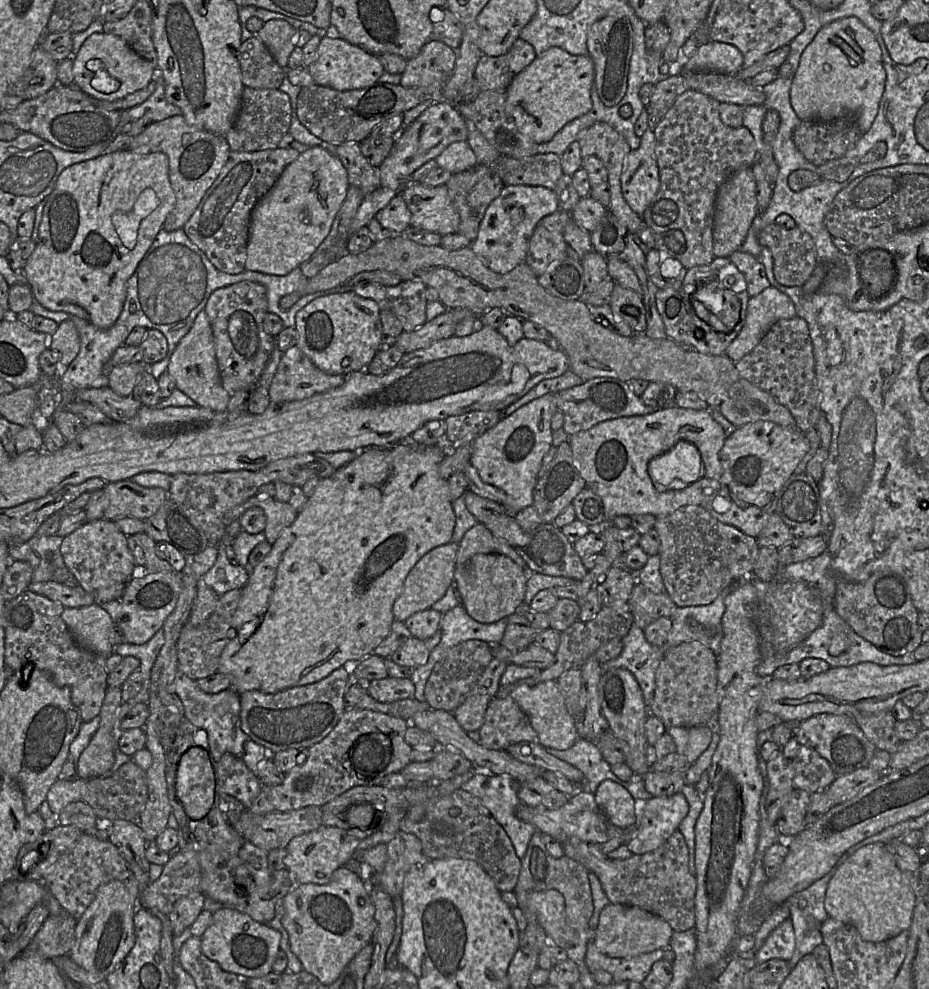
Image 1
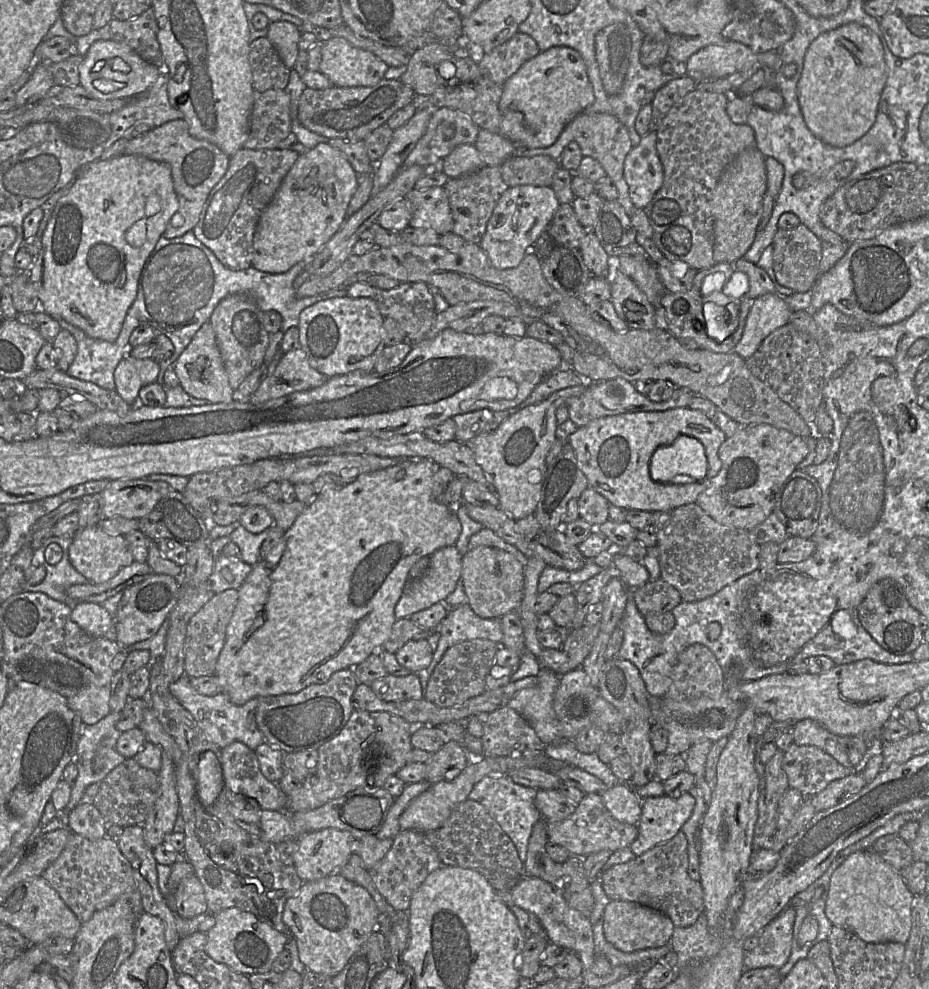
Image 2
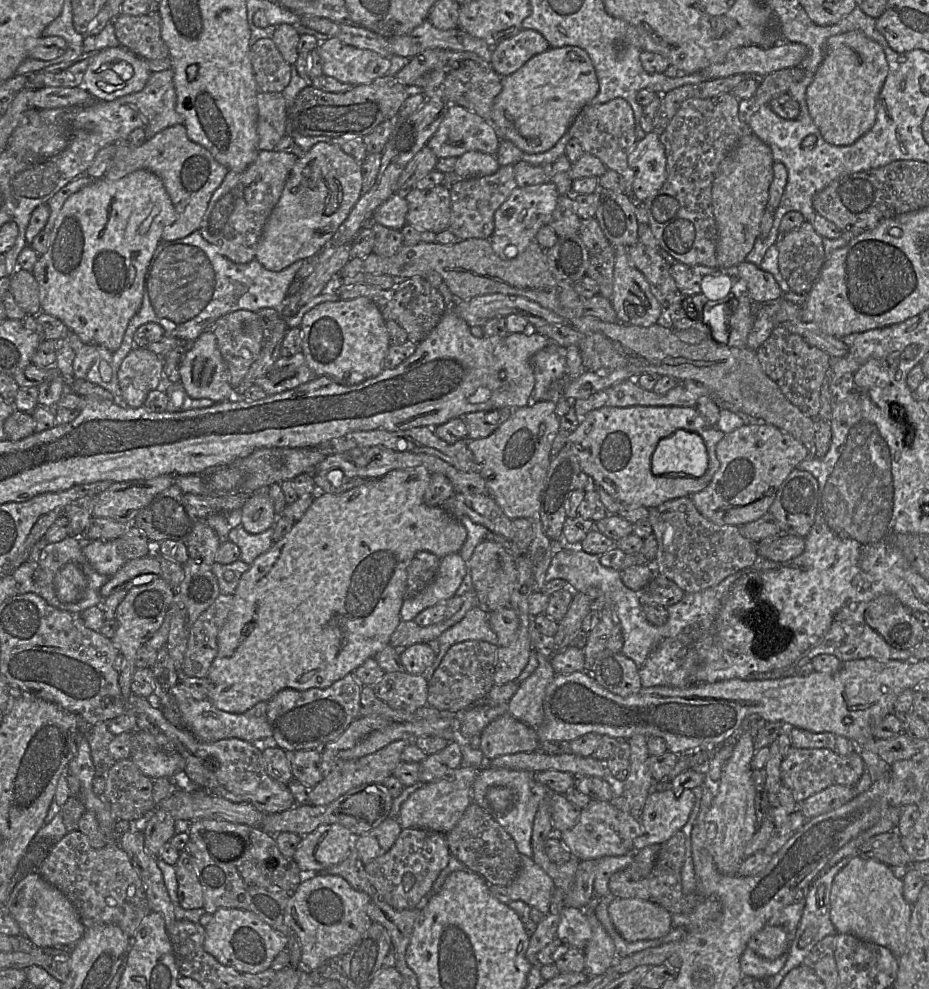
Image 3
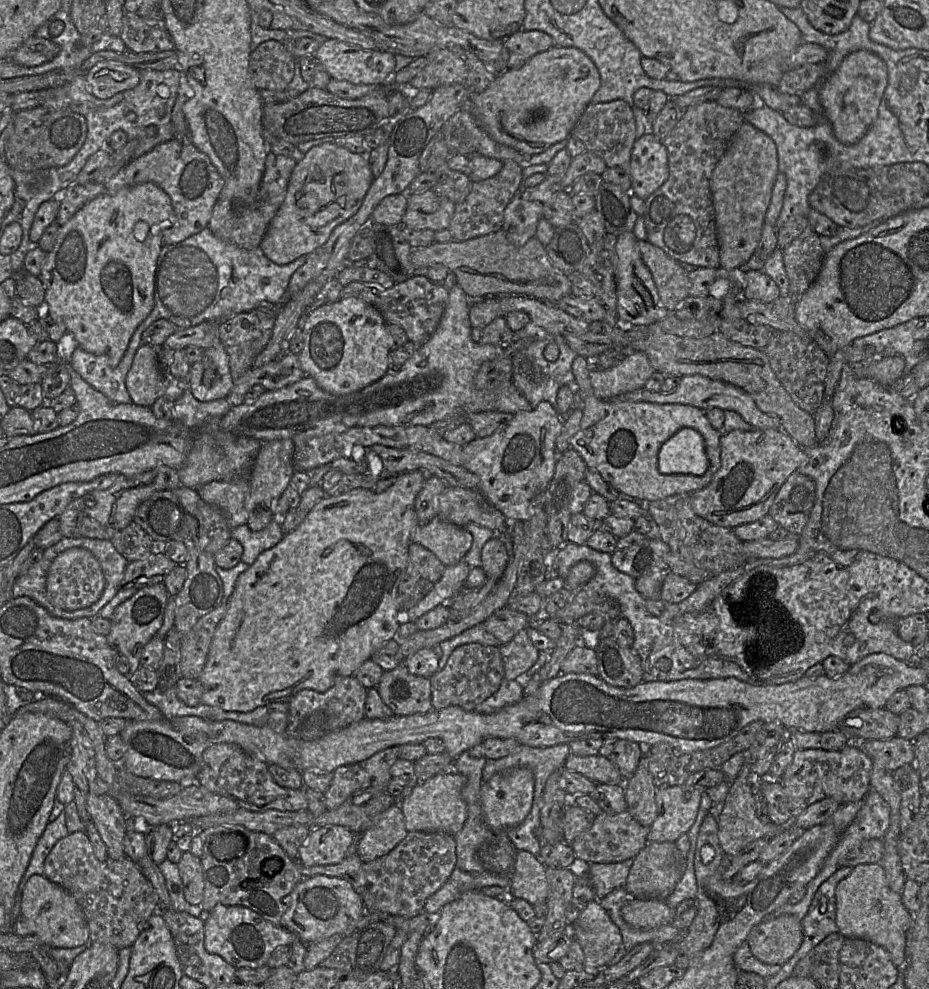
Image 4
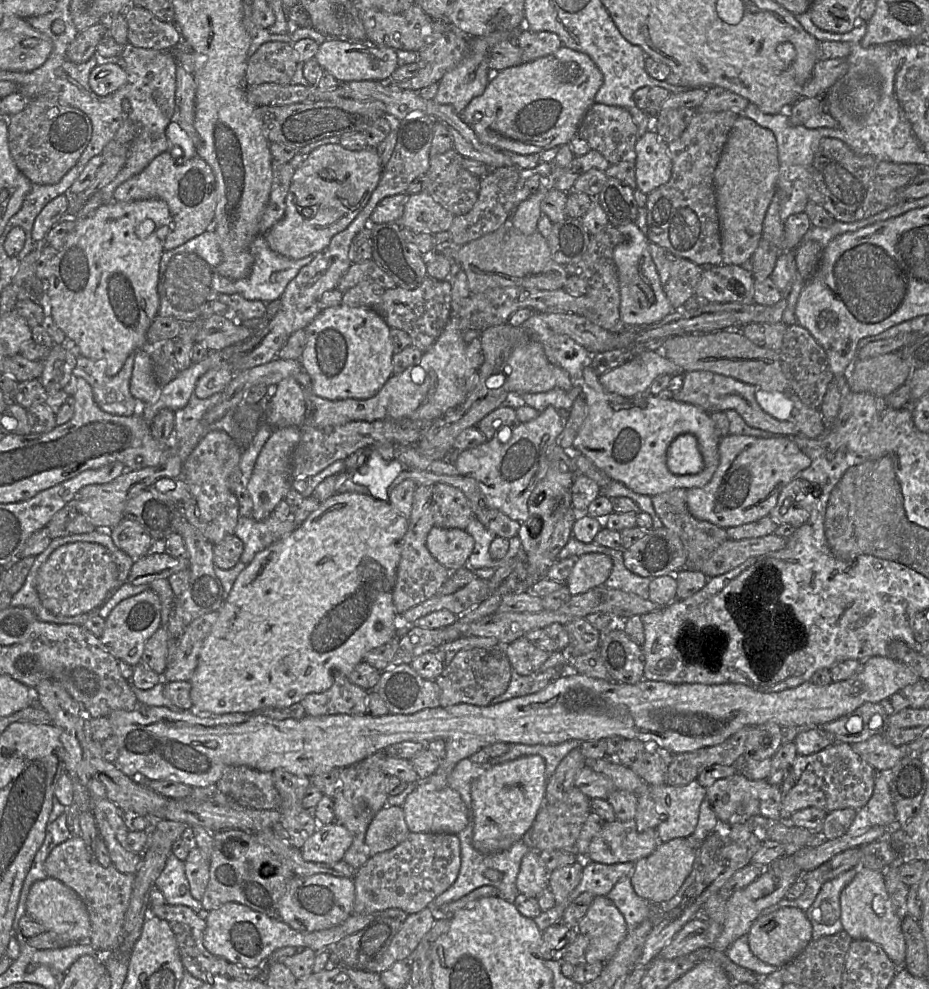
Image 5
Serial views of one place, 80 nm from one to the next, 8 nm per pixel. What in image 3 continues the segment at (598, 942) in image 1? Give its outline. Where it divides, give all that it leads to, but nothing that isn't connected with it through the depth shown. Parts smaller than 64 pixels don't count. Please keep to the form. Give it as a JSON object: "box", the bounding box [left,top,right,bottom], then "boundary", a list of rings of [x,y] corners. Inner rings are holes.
{"box":[608,898,672,942],"boundary":[[[614,898],[608,913],[617,932],[628,942],[657,939],[672,928],[672,914],[666,908],[640,898]]]}

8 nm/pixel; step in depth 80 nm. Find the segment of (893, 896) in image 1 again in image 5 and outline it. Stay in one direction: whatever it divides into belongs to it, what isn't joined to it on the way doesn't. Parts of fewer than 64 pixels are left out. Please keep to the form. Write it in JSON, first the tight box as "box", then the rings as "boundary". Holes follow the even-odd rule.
{"box":[840,868,906,968],"boundary":[[[859,868],[840,894],[840,907],[840,920],[844,931],[853,939],[869,940],[882,947],[897,968],[905,966],[906,941],[902,931],[902,919],[897,915],[887,892],[883,871]]]}

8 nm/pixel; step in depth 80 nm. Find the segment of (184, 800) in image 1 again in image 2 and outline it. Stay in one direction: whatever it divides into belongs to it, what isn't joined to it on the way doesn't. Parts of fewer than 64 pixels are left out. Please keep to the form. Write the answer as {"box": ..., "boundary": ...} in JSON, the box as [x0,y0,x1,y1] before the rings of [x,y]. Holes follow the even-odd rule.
{"box":[194,750,223,808],"boundary":[[[208,750],[200,755],[194,778],[201,805],[204,808],[212,806],[223,788],[222,768],[215,752]]]}

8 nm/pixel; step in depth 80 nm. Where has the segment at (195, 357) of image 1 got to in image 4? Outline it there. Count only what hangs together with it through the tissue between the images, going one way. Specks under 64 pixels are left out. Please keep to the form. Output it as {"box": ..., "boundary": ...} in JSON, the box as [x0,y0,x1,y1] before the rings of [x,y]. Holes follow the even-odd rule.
{"box":[186,342,234,401],"boundary":[[[221,342],[203,350],[201,359],[191,365],[186,379],[187,388],[199,401],[229,398],[233,383],[234,381],[230,373],[229,359]]]}

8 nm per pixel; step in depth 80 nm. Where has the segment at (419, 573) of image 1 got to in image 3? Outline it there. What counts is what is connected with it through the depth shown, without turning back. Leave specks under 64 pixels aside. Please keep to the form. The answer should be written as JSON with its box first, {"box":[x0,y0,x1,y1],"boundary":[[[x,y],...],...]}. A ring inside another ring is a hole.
{"box":[400,553,467,620],"boundary":[[[459,553],[441,558],[437,574],[430,584],[418,594],[405,597],[400,609],[401,620],[414,620],[424,609],[447,602],[455,596],[466,574],[467,563]]]}

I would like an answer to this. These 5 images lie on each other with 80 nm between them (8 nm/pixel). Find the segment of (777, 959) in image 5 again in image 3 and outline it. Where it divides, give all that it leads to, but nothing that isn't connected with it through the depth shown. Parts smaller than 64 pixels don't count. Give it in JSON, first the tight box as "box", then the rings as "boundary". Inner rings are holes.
{"box":[747,925,790,960],"boundary":[[[765,925],[747,942],[747,947],[762,958],[774,960],[788,953],[790,943],[787,931],[782,926]]]}

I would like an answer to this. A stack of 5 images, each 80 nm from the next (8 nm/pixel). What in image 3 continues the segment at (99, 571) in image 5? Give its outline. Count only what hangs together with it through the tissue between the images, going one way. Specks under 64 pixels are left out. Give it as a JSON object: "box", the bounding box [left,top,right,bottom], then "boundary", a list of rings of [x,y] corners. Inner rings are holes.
{"box":[53,563,87,603],"boundary":[[[67,563],[56,573],[53,584],[59,601],[74,603],[83,598],[87,579],[81,568],[73,563]]]}

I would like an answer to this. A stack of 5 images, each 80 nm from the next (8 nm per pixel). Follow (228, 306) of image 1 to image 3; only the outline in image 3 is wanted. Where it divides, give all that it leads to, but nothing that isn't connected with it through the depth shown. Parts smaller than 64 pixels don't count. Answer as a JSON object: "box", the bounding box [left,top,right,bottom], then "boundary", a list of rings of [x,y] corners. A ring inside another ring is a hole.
{"box":[211,310,267,397],"boundary":[[[237,310],[221,316],[219,319],[215,321],[211,330],[217,339],[218,348],[222,354],[223,359],[227,364],[230,383],[232,387],[235,389],[236,397],[236,391],[238,390],[238,387],[242,383],[244,377],[246,376],[252,364],[258,359],[260,355],[260,352],[266,340],[267,332],[262,327],[257,312],[249,310]]]}

